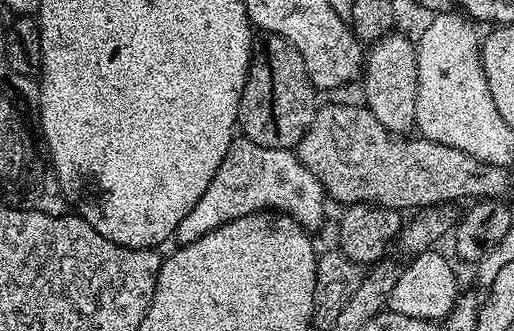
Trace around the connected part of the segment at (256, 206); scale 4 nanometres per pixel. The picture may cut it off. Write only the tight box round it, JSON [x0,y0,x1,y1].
[175,136,327,246]

